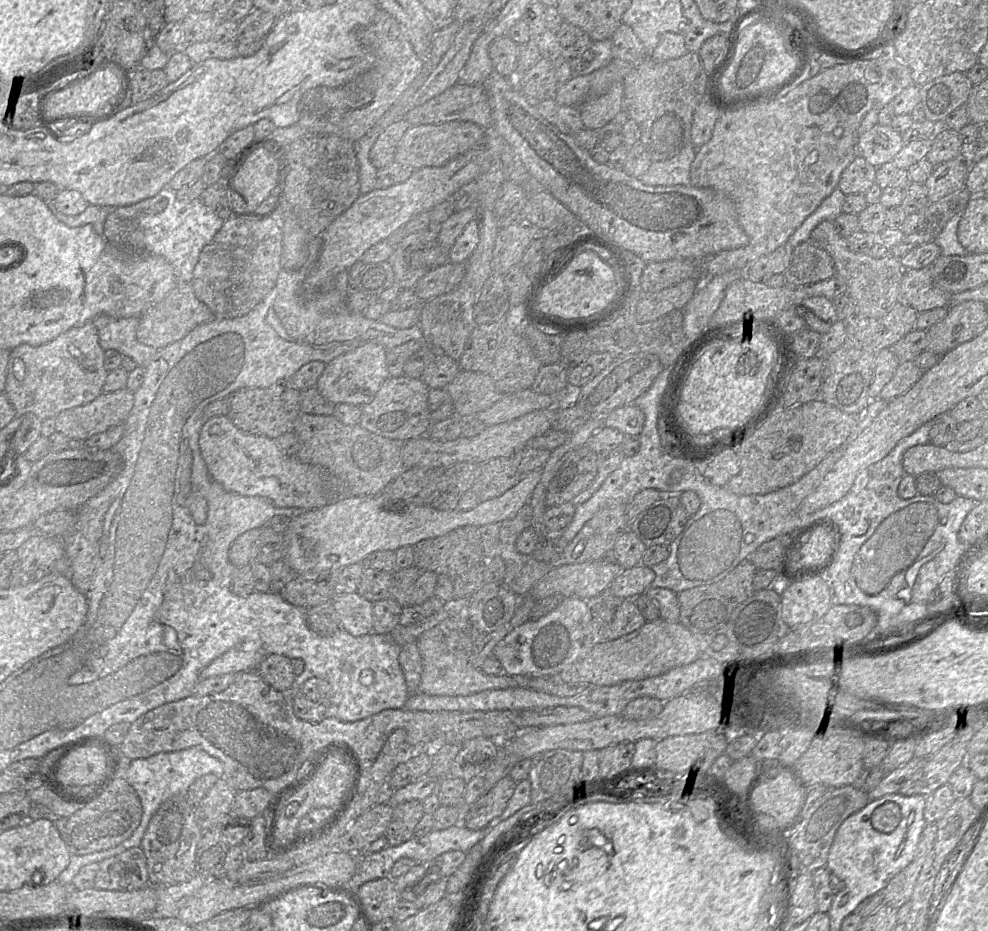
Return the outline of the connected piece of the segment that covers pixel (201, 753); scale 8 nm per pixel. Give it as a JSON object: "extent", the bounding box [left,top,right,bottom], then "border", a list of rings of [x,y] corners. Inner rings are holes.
{"extent":[57,747,223,886],"border":[[[190,747],[175,752],[162,752],[145,759],[131,760],[128,768],[121,776],[132,786],[140,799],[142,818],[139,826],[128,839],[116,847],[87,855],[71,855],[69,865],[60,873],[57,882],[65,886],[71,886],[73,878],[82,867],[92,863],[100,863],[104,859],[119,855],[130,848],[140,847],[149,822],[161,804],[172,797],[185,796],[188,788],[198,778],[207,774],[214,774],[222,779],[223,773],[223,764],[200,747]]]}

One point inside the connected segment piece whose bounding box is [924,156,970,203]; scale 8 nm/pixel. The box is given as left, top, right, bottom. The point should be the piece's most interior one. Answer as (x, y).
(948, 177)

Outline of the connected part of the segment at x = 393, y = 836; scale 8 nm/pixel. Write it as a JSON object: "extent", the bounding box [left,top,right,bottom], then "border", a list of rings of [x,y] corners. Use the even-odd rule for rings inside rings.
{"extent":[385,801,425,846],"border":[[[409,801],[394,806],[385,837],[389,846],[398,846],[414,837],[414,829],[425,815],[423,801]]]}

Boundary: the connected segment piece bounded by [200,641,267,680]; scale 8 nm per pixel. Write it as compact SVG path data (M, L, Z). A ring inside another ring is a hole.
M246 641L213 660L200 673L200 680L256 670L267 654L259 641Z

